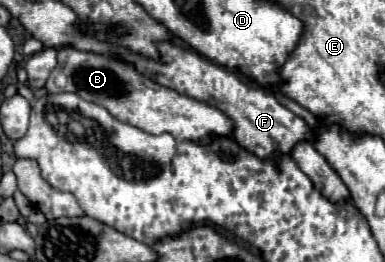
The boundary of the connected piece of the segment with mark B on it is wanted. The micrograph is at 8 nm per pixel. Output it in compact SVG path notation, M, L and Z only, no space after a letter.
M63 46L57 50L57 66L51 72L45 88L51 94L59 94L59 92L75 92L81 98L89 100L89 102L97 102L99 106L107 108L117 120L131 124L135 128L141 128L143 132L149 134L163 134L169 132L173 134L173 138L177 138L177 142L213 142L213 138L231 138L233 136L233 120L219 108L209 106L207 102L177 94L177 90L165 90L165 86L157 86L157 82L149 82L149 78L145 78L145 74L137 74L137 70L133 70L133 66L125 66L125 62L113 62L113 58L109 58L109 54L89 54L87 50L77 50L73 46Z

